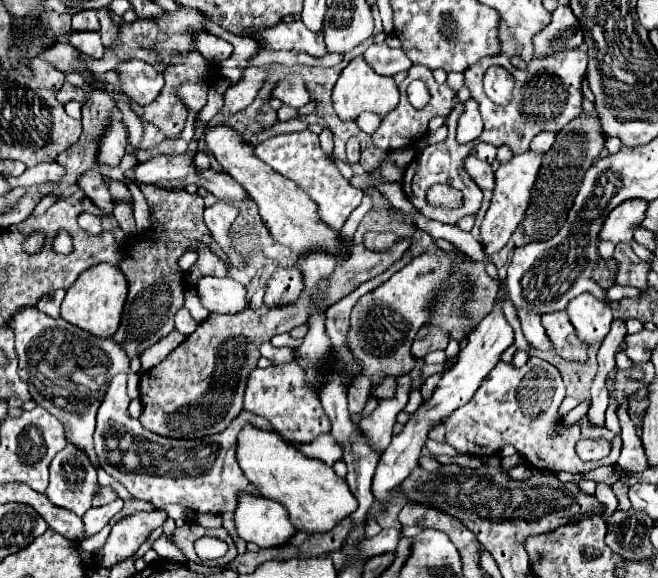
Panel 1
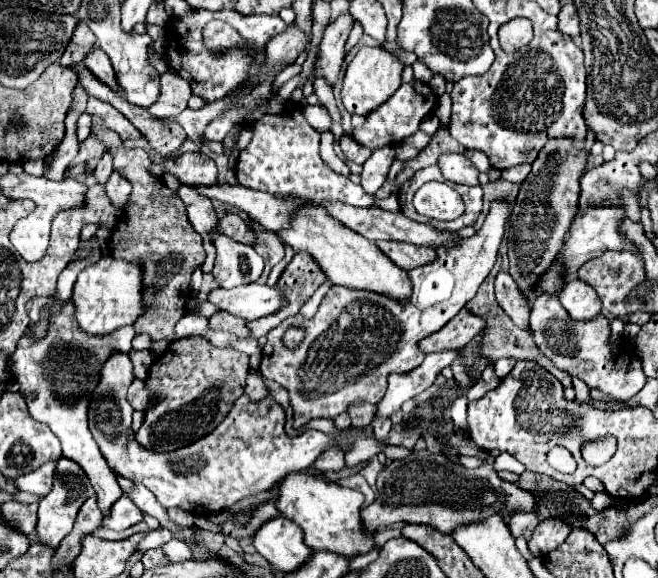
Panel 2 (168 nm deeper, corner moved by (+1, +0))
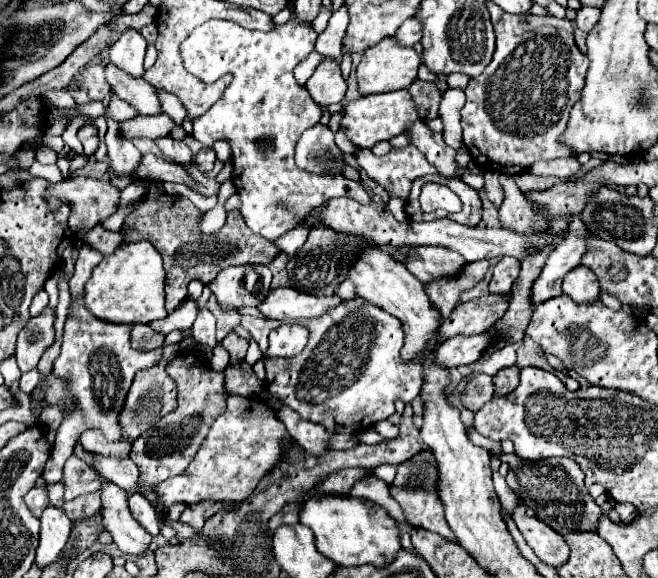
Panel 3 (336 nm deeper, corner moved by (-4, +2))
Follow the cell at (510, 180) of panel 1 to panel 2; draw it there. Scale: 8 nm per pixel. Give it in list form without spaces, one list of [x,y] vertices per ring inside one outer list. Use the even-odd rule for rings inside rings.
[[[493,200],[475,236],[455,240],[453,246],[439,246],[435,248],[435,262],[407,270],[413,284],[411,298],[395,302],[385,294],[333,284],[313,320],[295,314],[267,334],[259,370],[265,378],[279,382],[289,392],[295,430],[313,418],[335,420],[357,400],[377,404],[385,394],[387,376],[391,372],[409,372],[423,362],[425,354],[417,348],[417,342],[443,328],[443,324],[459,314],[477,294],[477,288],[497,260],[511,208],[513,204],[509,200]],[[289,328],[301,328],[305,332],[297,348],[283,344],[283,336]]]

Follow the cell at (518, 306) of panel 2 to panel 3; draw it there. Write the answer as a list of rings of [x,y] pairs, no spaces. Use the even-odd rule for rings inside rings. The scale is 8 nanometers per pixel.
[[[510,256],[502,258],[492,268],[492,278],[490,278],[488,290],[492,294],[508,294],[514,280],[518,278],[518,272],[520,272],[520,262],[516,258],[510,258]]]

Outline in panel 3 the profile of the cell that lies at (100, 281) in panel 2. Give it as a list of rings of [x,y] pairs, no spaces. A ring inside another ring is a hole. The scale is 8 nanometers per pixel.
[[[126,242],[120,244],[114,254],[104,256],[102,262],[92,270],[84,290],[86,308],[100,320],[114,324],[148,324],[168,316],[164,306],[164,280],[162,256],[150,242]]]

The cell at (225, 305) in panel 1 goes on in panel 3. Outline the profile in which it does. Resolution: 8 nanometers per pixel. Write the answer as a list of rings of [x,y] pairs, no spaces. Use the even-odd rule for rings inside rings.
[[[276,288],[266,300],[258,306],[262,314],[278,320],[300,320],[300,318],[316,318],[324,312],[336,308],[344,300],[338,294],[332,296],[312,296],[306,292],[298,292],[294,288]]]

